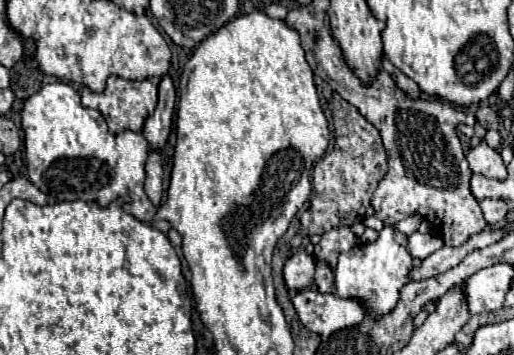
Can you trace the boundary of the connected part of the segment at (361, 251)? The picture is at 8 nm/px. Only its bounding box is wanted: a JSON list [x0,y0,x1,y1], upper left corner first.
[335,228,413,318]

